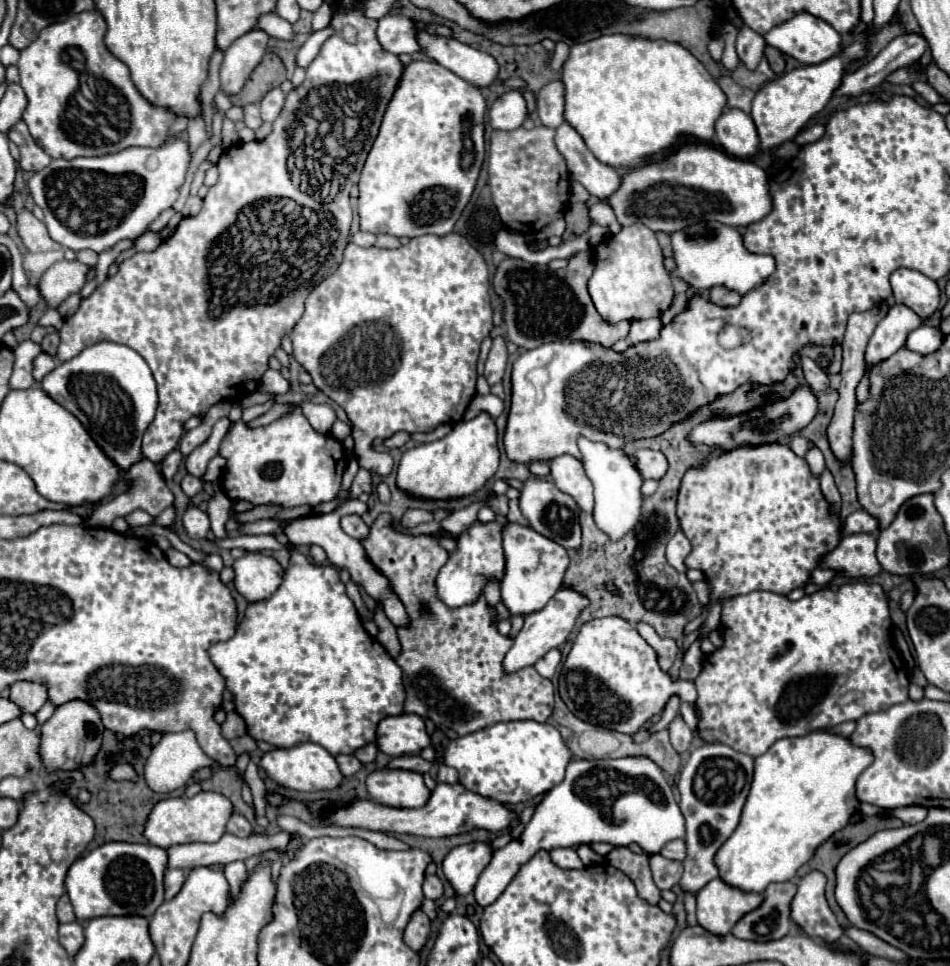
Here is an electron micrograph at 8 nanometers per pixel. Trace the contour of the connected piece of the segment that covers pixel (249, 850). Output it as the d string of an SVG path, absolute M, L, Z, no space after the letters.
M225 833L217 843L187 843L187 845L173 845L167 847L167 867L179 867L183 871L189 871L199 865L227 865L231 861L243 861L251 855L261 855L269 849L285 849L285 841L289 841L289 833L277 833L277 835L251 835L251 837L233 837L231 833Z

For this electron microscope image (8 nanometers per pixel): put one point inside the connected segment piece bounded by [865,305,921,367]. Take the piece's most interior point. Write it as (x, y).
(889, 336)

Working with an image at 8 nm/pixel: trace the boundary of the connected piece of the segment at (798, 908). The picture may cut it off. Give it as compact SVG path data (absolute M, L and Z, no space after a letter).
M811 871L805 877L795 879L797 893L791 899L791 919L805 929L809 937L823 941L842 941L845 927L841 927L827 905L825 885L827 877L821 871Z

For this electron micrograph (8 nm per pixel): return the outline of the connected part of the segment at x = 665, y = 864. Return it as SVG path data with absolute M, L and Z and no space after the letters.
M651 855L651 871L653 871L653 881L655 885L663 891L663 889L673 889L683 873L683 865L679 861L671 861L657 855Z

